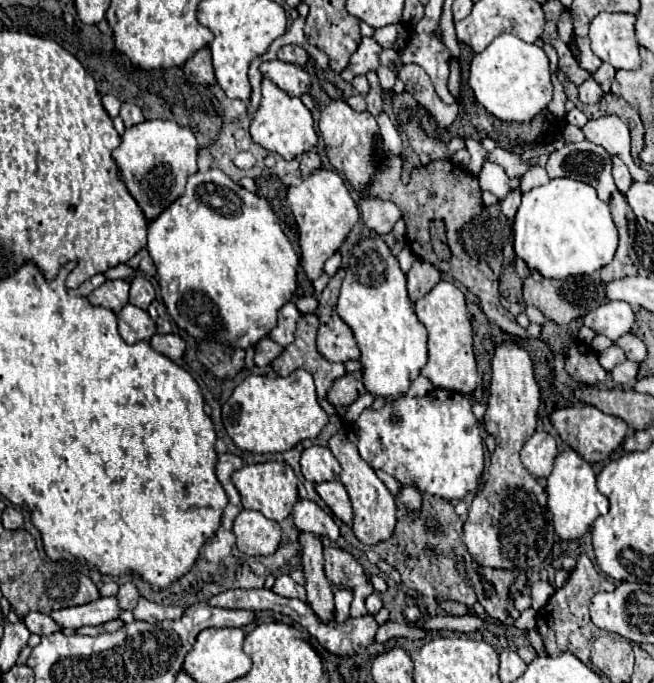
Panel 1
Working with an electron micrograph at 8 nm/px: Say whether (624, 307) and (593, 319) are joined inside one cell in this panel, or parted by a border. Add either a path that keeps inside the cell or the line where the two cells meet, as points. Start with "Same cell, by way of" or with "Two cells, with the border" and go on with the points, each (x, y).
Same cell, by way of (608, 311)

